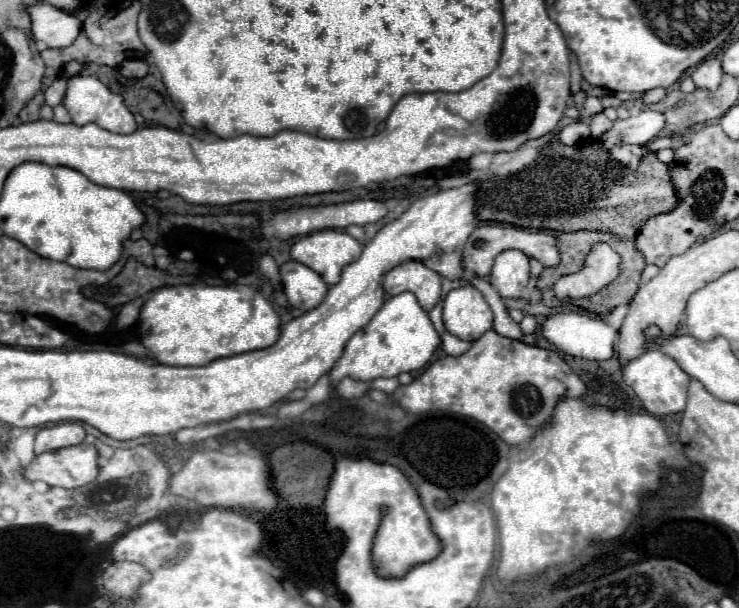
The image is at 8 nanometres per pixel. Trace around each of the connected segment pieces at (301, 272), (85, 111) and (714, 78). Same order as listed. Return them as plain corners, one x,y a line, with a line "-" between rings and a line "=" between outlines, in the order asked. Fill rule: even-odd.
286,262
280,266
280,276
282,276
282,284
284,284
284,292
288,296
290,306
300,308
300,310
312,310
316,308
326,292
328,286
326,282
308,266
300,264
300,262
=
72,76
68,80
64,106
70,112
72,122
78,126
94,122
94,124
98,124
110,132
118,132
118,134
132,134
136,130
134,114
124,104
124,98
120,94
110,92
96,76
=
706,58
702,62
698,62
692,68
692,80
698,88
706,88
706,90
716,90
720,80
722,80
722,66
718,58

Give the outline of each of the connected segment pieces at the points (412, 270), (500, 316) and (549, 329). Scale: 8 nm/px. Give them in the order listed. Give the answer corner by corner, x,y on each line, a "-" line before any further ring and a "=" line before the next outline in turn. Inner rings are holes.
418,260
402,262
384,276
384,292
388,296
412,292
426,312
430,312
440,300
440,284
440,274
436,274
=
474,278
472,284
484,294
486,302
490,304
490,308
492,308
492,312
494,312
494,330
496,330
500,336
514,338
514,340
522,340
522,342
526,342
526,344
534,344
534,334
524,336
524,334
520,332
520,326
508,316
502,298
498,296
498,292
496,292
486,280
482,280
482,278
=
558,312
554,316
548,316
542,322
542,336
554,344
560,352
566,352
570,356
578,356
578,358
588,358
588,360
608,360
612,358
614,352
614,342
618,338
618,330
612,328
610,324
606,324
600,318
592,318
586,312

